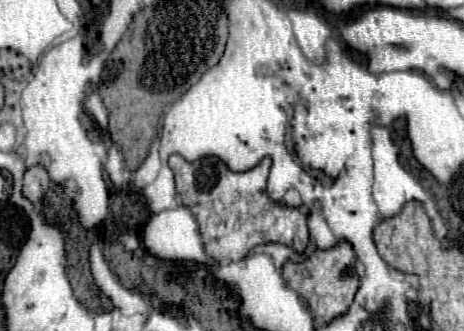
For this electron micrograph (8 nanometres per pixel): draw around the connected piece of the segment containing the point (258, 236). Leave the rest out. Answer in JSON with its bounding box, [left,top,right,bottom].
[169,155,309,265]

